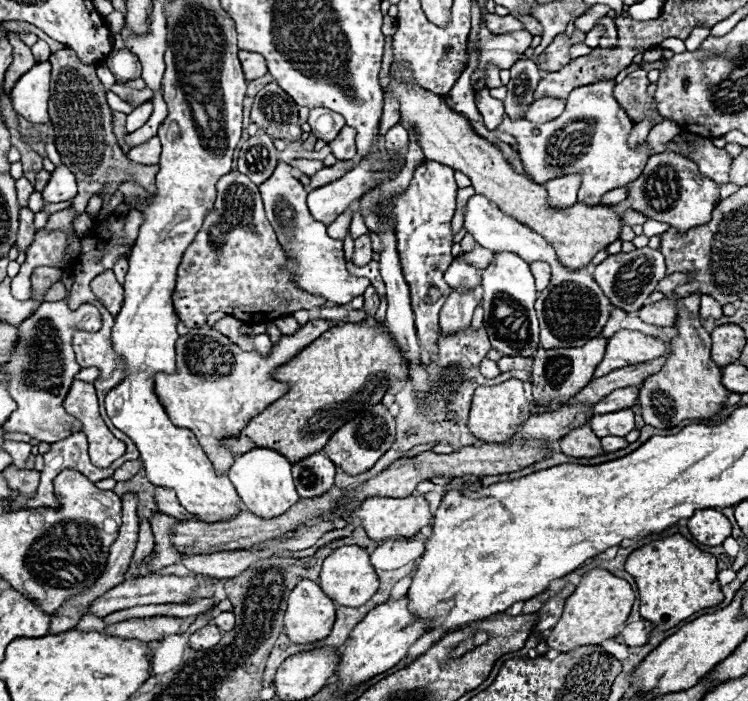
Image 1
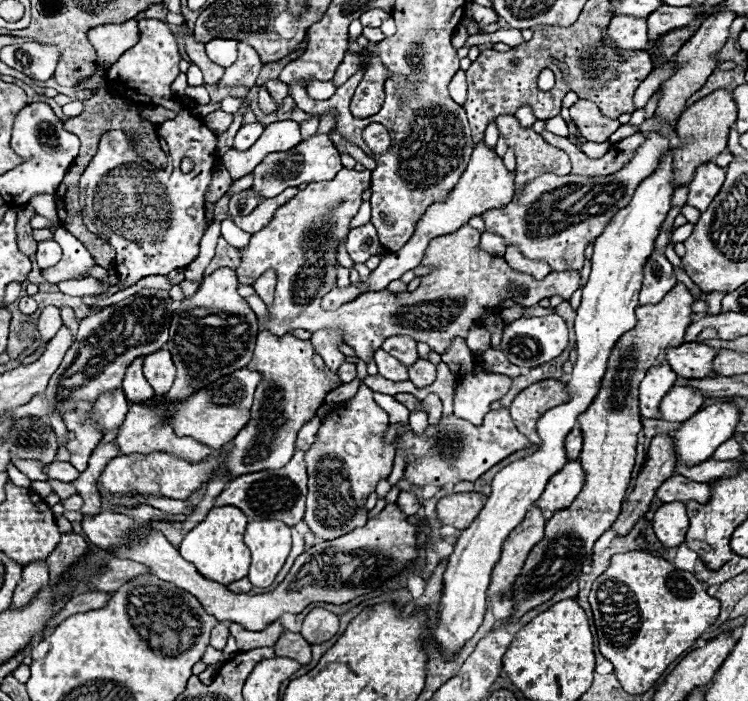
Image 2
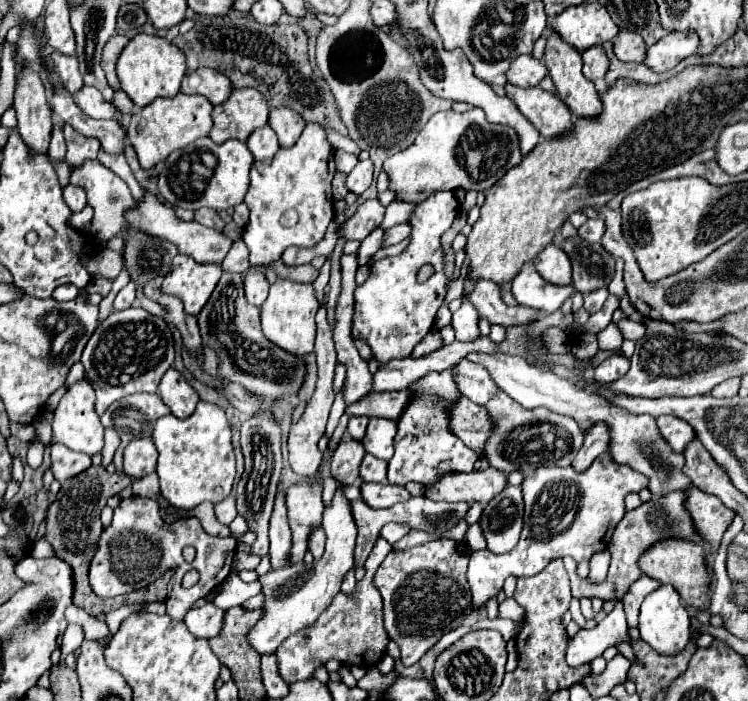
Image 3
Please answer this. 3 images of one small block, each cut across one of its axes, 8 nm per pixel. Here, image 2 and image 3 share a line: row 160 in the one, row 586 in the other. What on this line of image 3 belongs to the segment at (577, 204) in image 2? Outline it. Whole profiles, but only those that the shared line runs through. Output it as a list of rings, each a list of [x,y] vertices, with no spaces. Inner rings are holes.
[[[640,576],[630,588],[628,592],[624,594],[624,598],[620,600],[622,606],[624,606],[624,612],[626,612],[626,620],[628,620],[628,628],[634,628],[638,624],[638,610],[640,610],[640,604],[642,600],[654,592],[654,588],[658,588],[660,582],[648,578],[648,576]]]

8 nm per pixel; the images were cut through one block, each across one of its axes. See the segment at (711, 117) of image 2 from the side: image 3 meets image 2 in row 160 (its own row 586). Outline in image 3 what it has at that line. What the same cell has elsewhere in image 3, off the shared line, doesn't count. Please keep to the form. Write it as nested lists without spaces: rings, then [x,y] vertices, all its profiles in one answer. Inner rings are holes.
[[[668,538],[662,542],[656,542],[650,550],[646,550],[638,566],[642,574],[658,580],[660,584],[672,584],[676,592],[680,594],[682,602],[688,602],[696,610],[708,608],[710,602],[710,586],[712,586],[712,572],[706,566],[706,550],[702,542],[690,542],[690,540],[680,540],[680,538]]]

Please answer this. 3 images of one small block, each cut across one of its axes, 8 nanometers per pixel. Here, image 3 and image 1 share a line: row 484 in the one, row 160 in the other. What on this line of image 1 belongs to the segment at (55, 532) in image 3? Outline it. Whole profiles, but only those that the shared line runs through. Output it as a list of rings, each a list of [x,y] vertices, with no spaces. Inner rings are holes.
[[[70,48],[52,52],[48,62],[52,64],[48,110],[50,110],[50,122],[54,126],[54,142],[56,150],[62,156],[62,162],[74,172],[76,182],[82,186],[88,184],[88,188],[92,186],[92,194],[98,192],[104,184],[110,184],[112,192],[116,192],[120,182],[126,178],[126,172],[130,170],[130,174],[134,174],[136,182],[142,188],[154,192],[158,164],[142,166],[130,162],[120,152],[116,138],[112,134],[112,110],[106,104],[106,92],[96,76],[96,68],[82,64]]]

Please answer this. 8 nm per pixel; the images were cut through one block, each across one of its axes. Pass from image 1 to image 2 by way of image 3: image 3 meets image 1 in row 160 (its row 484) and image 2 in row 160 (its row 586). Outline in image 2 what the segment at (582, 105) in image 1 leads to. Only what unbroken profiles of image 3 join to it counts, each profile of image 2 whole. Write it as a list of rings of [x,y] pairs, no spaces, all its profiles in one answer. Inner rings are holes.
[[[484,142],[478,144],[472,152],[472,158],[468,162],[468,168],[466,172],[462,174],[462,178],[458,180],[458,184],[450,190],[450,194],[446,196],[446,200],[442,202],[434,202],[426,212],[424,216],[416,222],[416,230],[412,234],[412,238],[402,246],[402,250],[398,252],[390,252],[386,258],[380,260],[378,268],[372,270],[372,276],[368,280],[368,284],[362,284],[358,282],[358,288],[362,288],[364,292],[366,290],[384,290],[392,280],[398,280],[404,272],[408,270],[414,270],[422,258],[424,258],[424,252],[428,248],[428,244],[434,240],[434,238],[440,238],[440,236],[448,236],[448,234],[454,234],[460,226],[464,226],[472,216],[482,216],[486,210],[492,210],[492,208],[504,208],[510,200],[512,200],[512,194],[514,194],[514,174],[510,174],[504,164],[502,164],[502,158],[498,158],[498,154],[494,150],[490,150]]]

